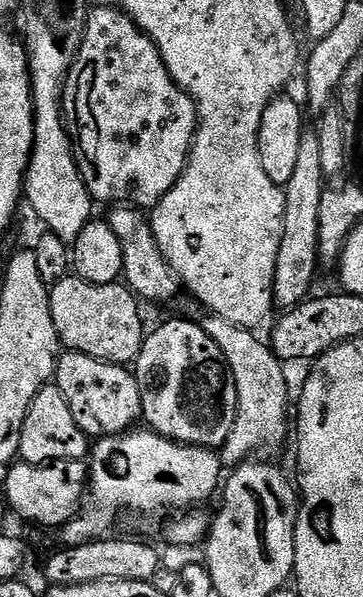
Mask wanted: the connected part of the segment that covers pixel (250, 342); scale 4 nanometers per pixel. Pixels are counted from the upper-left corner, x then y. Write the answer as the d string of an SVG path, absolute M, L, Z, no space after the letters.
M213 314L201 321L202 328L220 346L220 354L230 367L236 382L236 420L232 422L232 434L223 442L220 455L223 465L237 466L247 463L257 452L278 448L286 440L286 423L292 420L292 396L286 385L283 361L270 349L269 343L257 335L257 331L241 328Z

